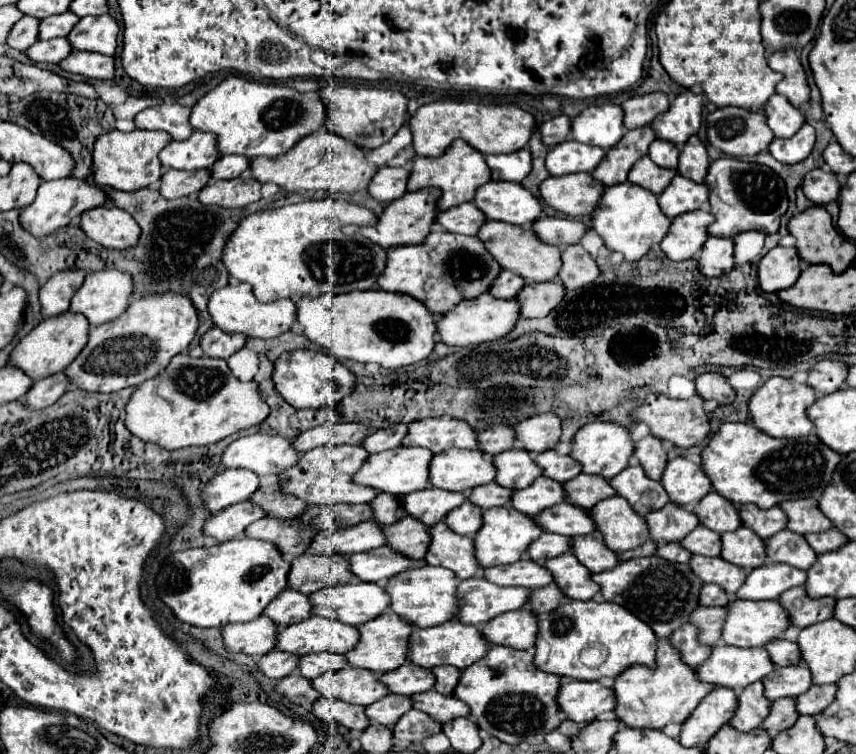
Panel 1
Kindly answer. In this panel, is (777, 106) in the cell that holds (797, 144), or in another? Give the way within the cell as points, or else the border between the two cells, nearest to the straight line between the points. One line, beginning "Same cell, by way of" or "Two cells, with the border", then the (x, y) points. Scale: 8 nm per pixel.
Two cells, with the border (775, 138), (790, 138), (792, 137), (792, 135), (795, 135), (807, 122)

